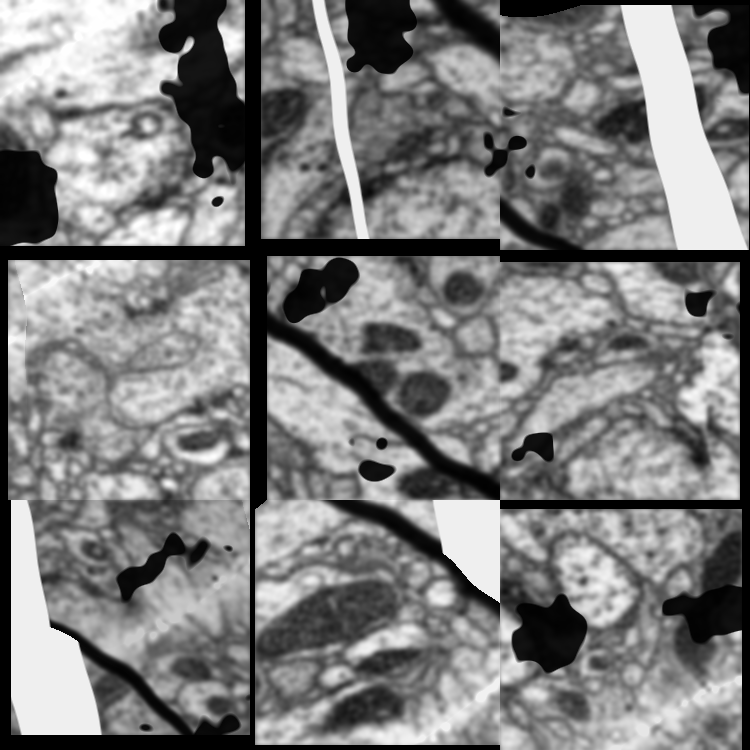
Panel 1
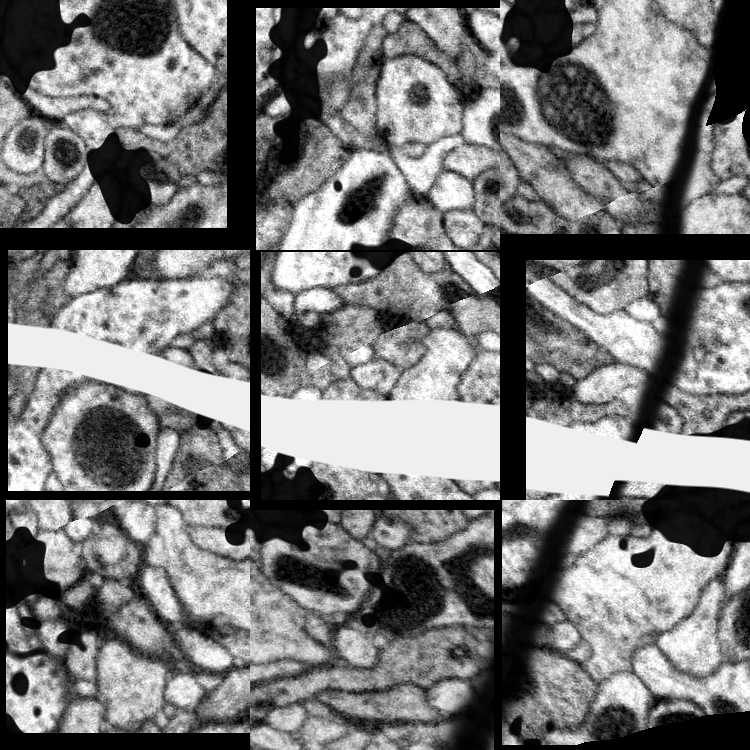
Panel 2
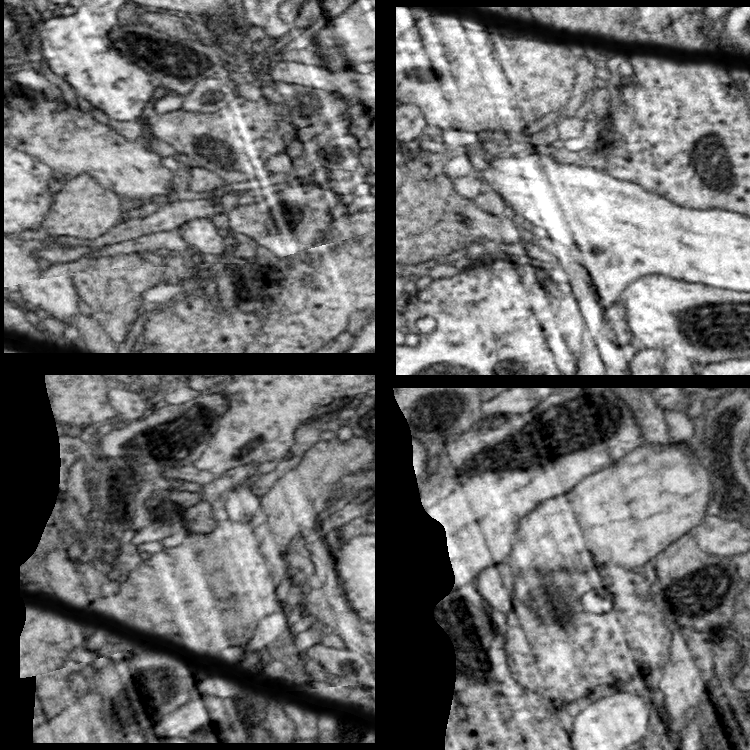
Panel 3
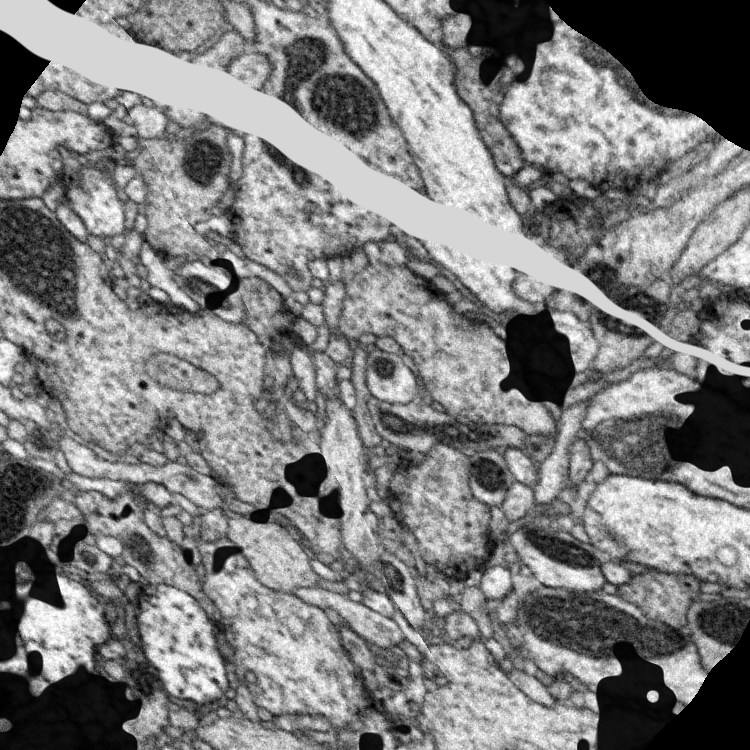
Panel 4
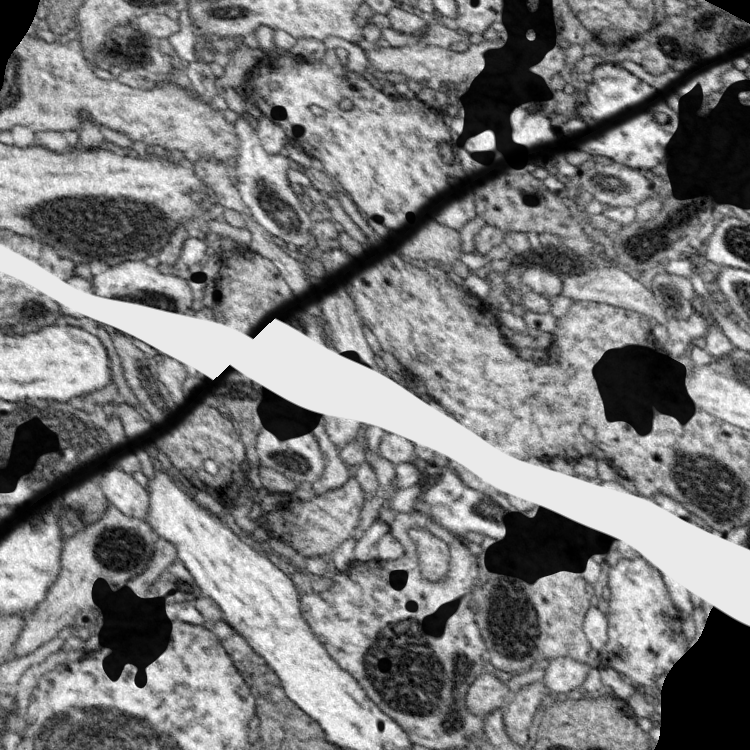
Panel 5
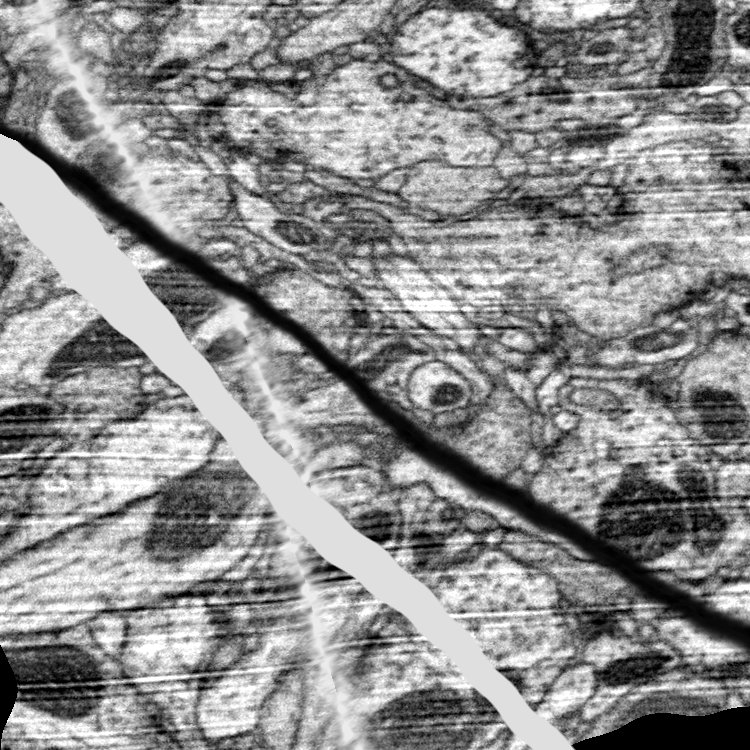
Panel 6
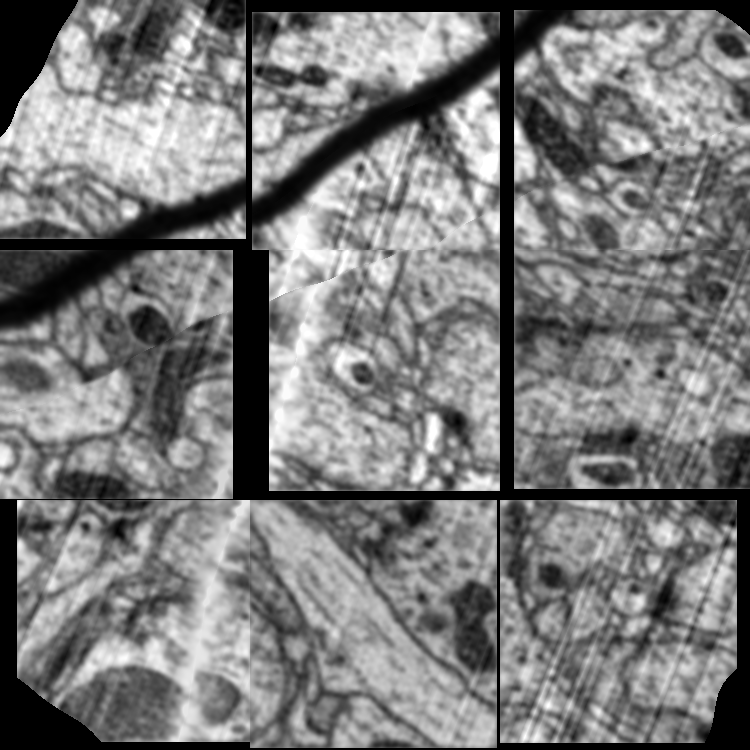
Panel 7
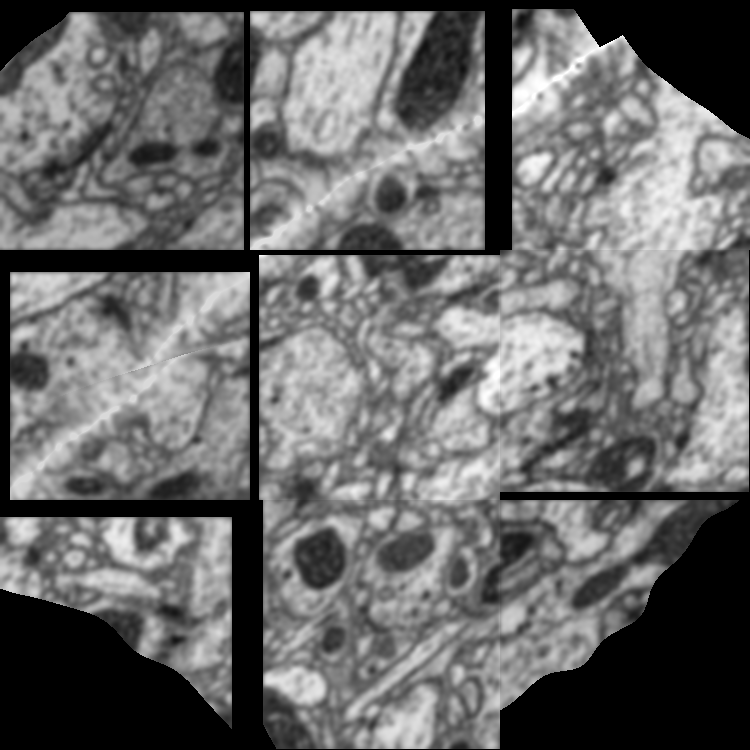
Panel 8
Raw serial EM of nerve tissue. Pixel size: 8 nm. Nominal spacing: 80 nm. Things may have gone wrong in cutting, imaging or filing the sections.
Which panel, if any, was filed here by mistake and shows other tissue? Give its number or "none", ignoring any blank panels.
2

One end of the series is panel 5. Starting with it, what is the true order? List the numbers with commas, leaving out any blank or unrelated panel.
5, 6, 4, 1, 7, 3, 8

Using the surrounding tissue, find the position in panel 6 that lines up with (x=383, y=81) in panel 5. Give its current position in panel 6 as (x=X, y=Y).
(x=313, y=60)

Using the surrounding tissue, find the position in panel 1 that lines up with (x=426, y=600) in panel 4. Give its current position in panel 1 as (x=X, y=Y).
(x=50, y=546)

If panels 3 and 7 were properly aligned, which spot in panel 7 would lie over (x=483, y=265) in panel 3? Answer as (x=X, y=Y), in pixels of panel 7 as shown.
(x=238, y=585)

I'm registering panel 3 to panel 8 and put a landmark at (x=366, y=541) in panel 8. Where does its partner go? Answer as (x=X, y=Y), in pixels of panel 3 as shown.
(x=242, y=198)

